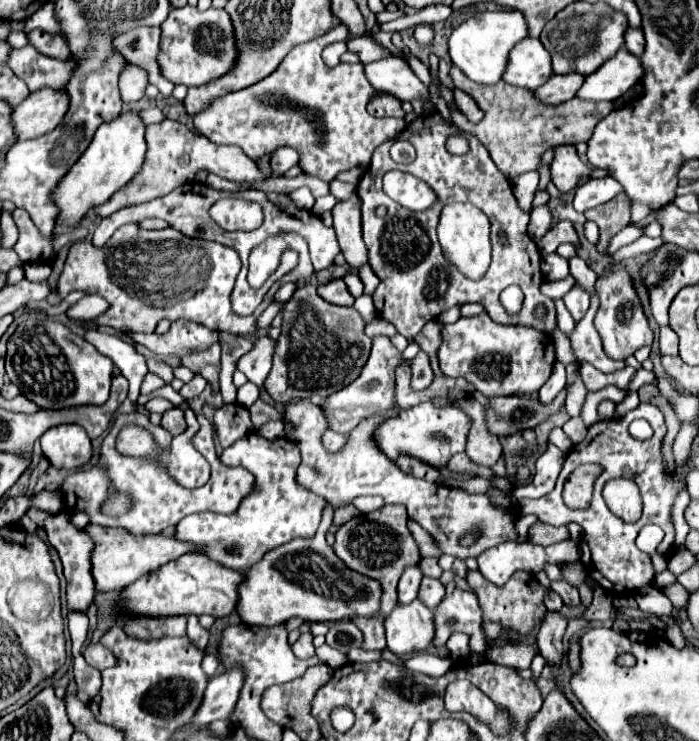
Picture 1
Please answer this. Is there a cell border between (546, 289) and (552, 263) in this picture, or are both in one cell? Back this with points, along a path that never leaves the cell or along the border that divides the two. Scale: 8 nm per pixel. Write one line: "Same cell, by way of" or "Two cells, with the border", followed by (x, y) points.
Two cells, with the border (544, 279), (547, 279), (548, 281), (558, 281), (567, 278), (567, 276), (569, 276), (570, 274)

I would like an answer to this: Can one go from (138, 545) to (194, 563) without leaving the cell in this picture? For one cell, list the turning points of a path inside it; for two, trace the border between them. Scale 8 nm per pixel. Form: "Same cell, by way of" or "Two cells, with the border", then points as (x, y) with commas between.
Two cells, with the border (121, 591), (124, 587), (142, 578), (145, 574), (150, 574), (153, 570), (157, 570), (163, 564), (168, 564), (185, 554), (196, 551)

